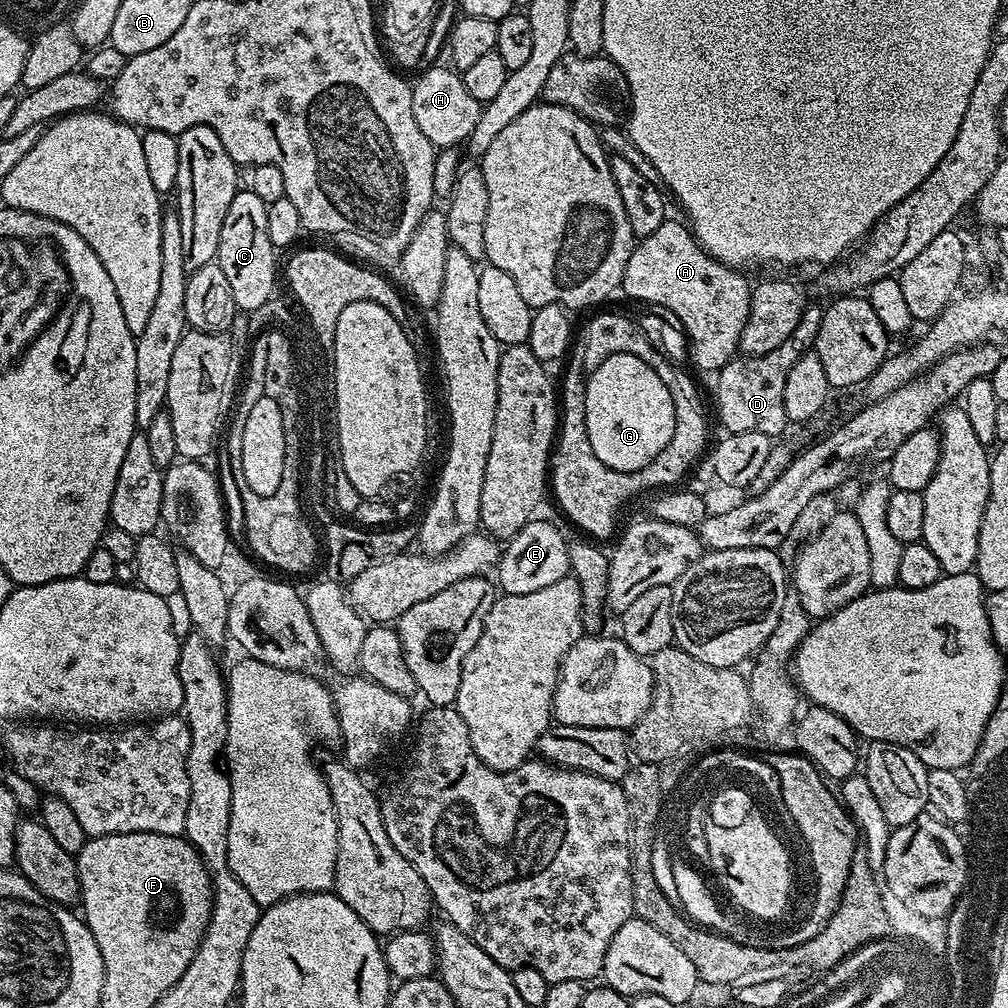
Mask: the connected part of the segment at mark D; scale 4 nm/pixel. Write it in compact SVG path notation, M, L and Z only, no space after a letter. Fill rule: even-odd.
M809 303L802 318L798 318L798 326L794 326L794 334L790 334L782 346L761 356L737 355L736 359L715 373L716 412L720 415L720 424L725 433L757 432L776 438L784 427L789 427L786 406L782 402L786 374L790 374L790 366L794 366L794 362L798 362L798 358L815 345L818 326L822 326L823 317L824 308Z

